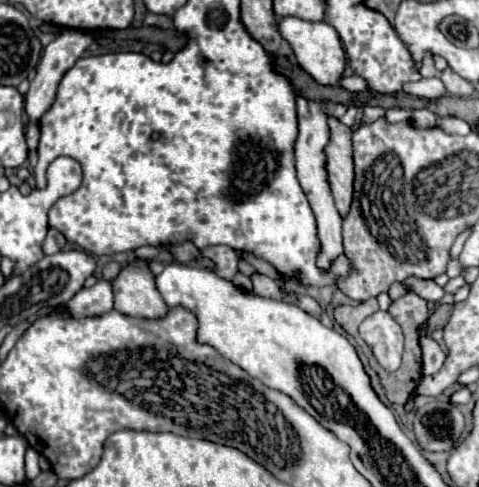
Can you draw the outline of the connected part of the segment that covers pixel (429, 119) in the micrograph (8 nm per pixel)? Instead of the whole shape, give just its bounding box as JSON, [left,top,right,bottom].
[411,110,435,128]

